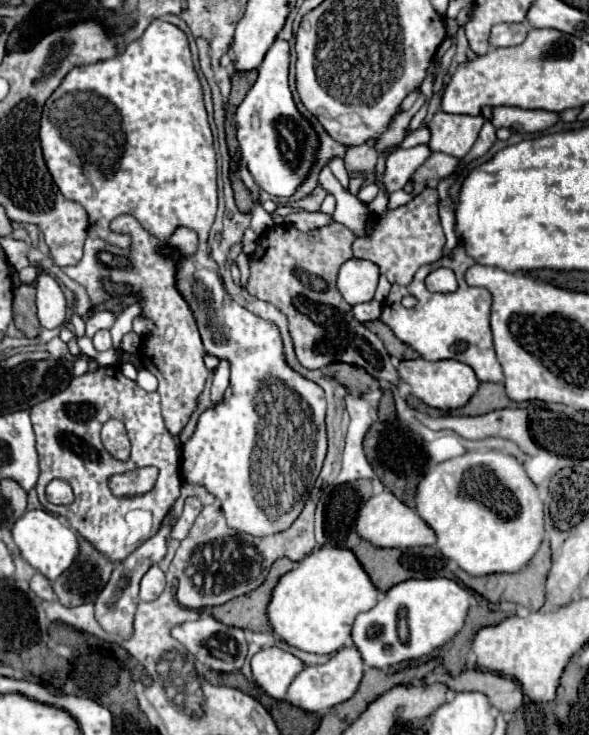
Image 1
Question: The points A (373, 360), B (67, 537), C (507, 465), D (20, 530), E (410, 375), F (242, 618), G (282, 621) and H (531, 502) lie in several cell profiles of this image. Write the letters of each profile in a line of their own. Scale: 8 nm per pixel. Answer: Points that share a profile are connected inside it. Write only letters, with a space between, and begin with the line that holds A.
A
B D
C H
E
F
G

